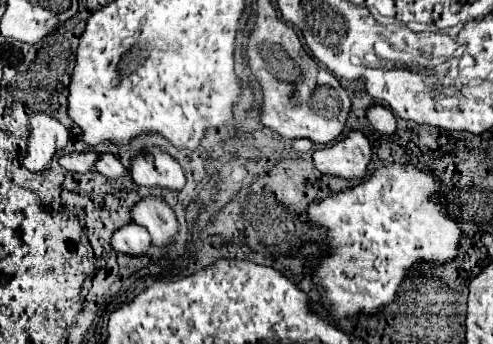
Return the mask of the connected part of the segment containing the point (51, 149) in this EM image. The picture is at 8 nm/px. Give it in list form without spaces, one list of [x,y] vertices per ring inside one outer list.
[[[32,114],[28,154],[24,166],[34,174],[44,174],[50,170],[50,160],[56,152],[62,152],[68,144],[68,130],[54,118],[46,114]]]

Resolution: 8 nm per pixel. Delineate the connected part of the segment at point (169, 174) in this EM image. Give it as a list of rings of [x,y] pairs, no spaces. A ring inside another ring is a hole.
[[[158,148],[146,150],[132,160],[132,180],[138,186],[156,186],[172,192],[180,192],[186,184],[182,166],[166,152]]]

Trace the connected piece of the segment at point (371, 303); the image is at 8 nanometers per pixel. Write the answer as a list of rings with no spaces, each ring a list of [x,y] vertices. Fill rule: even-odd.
[[[386,164],[380,166],[368,182],[318,200],[308,208],[308,216],[314,224],[328,228],[330,256],[316,266],[316,284],[322,286],[322,302],[334,320],[354,314],[376,314],[384,304],[390,304],[398,292],[402,276],[410,266],[420,260],[448,262],[456,256],[460,244],[460,224],[446,216],[444,198],[440,196],[440,180],[416,164]]]

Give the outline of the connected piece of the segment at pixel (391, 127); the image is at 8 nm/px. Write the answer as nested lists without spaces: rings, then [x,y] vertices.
[[[380,104],[370,106],[368,120],[382,134],[394,134],[396,132],[396,116],[388,108],[384,108]]]

